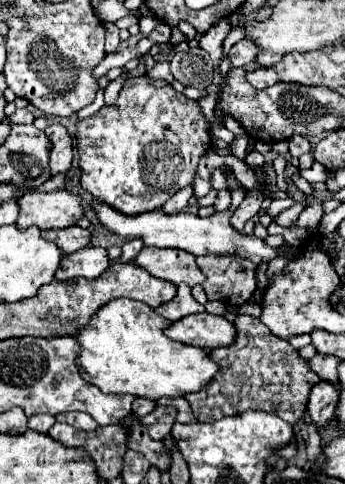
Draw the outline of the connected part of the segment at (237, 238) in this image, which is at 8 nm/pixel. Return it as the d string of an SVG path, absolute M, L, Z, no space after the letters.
M238 187L236 193L232 195L232 203L226 211L214 213L206 219L192 215L192 213L174 213L174 215L166 215L162 211L150 211L150 213L140 213L140 215L124 215L120 211L114 211L110 205L106 203L98 203L94 205L96 215L100 219L100 223L110 229L116 235L122 237L142 237L144 245L154 245L154 247L174 247L174 249L182 249L188 251L192 255L240 255L242 259L250 259L254 265L262 265L262 263L270 263L274 257L284 257L288 261L298 259L300 255L304 255L302 247L270 247L264 239L254 237L254 235L244 235L240 231L236 231L230 223L232 213L236 211L236 207L240 205L240 201L244 199L246 189Z

